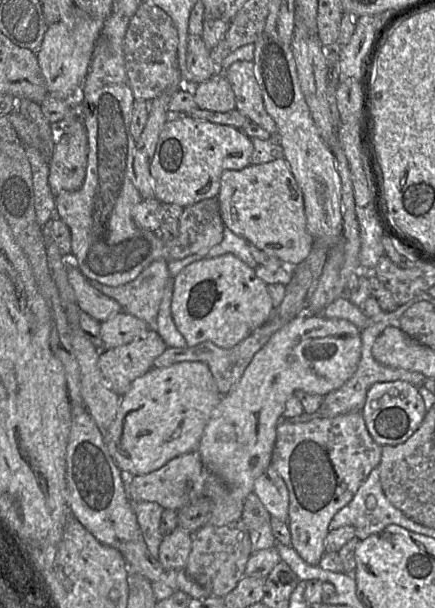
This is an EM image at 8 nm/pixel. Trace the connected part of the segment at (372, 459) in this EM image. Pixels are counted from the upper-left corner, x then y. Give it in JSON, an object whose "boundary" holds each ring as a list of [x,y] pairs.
{"boundary":[[[360,411],[332,418],[298,421],[284,418],[276,430],[271,464],[288,491],[287,526],[291,547],[308,564],[318,564],[335,514],[355,496],[381,461],[382,446],[370,435]]]}

